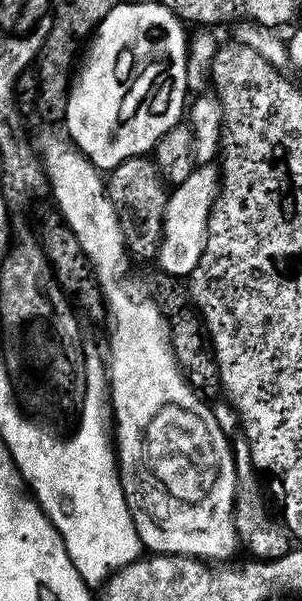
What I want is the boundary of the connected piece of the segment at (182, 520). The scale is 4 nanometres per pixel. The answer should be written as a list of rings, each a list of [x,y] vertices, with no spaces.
[[[63,135],[52,136],[45,142],[41,148],[38,148],[38,156],[42,161],[42,171],[48,177],[48,186],[50,189],[51,199],[58,209],[64,221],[67,222],[69,230],[78,238],[80,243],[80,252],[83,259],[90,265],[90,272],[99,284],[99,295],[102,297],[103,307],[108,307],[108,330],[106,328],[106,388],[110,393],[110,416],[116,419],[116,432],[114,428],[114,451],[116,453],[116,462],[120,473],[120,485],[124,491],[124,497],[128,503],[128,509],[132,515],[134,526],[138,530],[138,538],[141,545],[149,553],[159,554],[161,556],[191,556],[194,560],[213,562],[228,562],[232,555],[238,549],[238,537],[236,534],[236,467],[234,466],[233,445],[230,446],[230,437],[223,426],[220,425],[219,415],[215,411],[208,409],[209,401],[195,392],[189,384],[183,372],[180,371],[178,362],[172,353],[172,334],[168,331],[168,322],[161,305],[151,296],[150,293],[144,292],[139,288],[138,281],[132,281],[128,277],[128,260],[130,253],[128,247],[124,244],[124,231],[120,229],[120,223],[116,217],[116,211],[112,205],[112,199],[106,191],[105,181],[102,179],[101,169],[95,164],[89,162],[88,157],[75,147],[71,140]]]

